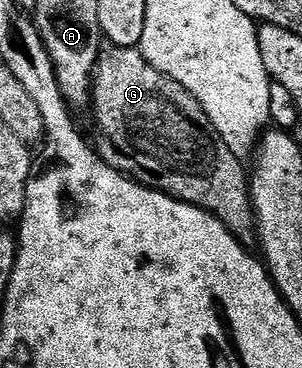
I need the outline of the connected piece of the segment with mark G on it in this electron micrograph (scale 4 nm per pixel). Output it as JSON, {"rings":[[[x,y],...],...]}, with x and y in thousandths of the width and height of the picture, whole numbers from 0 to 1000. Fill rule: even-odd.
{"rings":[[[361,128],[321,158],[321,193],[308,212],[301,310],[321,337],[315,402],[341,435],[381,465],[437,481],[464,503],[523,514],[566,530],[583,546],[685,568],[758,620],[801,658],[825,660],[844,644],[844,582],[831,533],[831,492],[808,459],[801,429],[785,427],[719,370],[699,323],[672,291],[579,215],[513,193],[467,144],[464,130],[394,133]]]}

